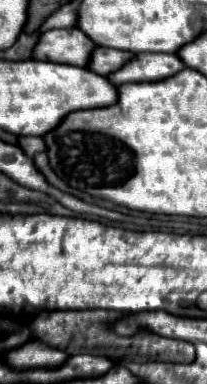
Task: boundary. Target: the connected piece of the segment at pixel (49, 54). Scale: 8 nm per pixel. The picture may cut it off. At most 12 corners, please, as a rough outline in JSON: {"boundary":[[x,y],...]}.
{"boundary":[[77,28],[47,30],[33,58],[87,66],[95,44]]}

